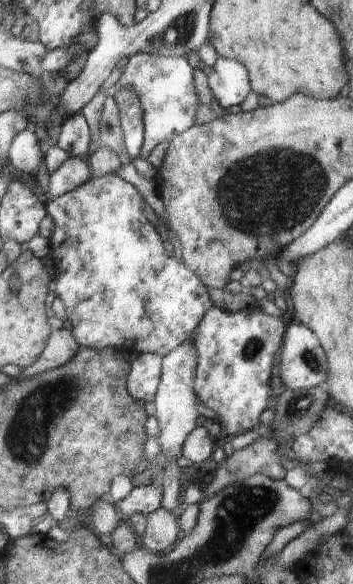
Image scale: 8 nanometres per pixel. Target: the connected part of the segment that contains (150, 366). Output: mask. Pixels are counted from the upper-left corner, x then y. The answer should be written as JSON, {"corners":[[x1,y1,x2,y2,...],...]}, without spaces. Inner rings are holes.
{"corners":[[140,354,131,365,128,391,137,400,154,401,163,377,163,357,157,354]]}

